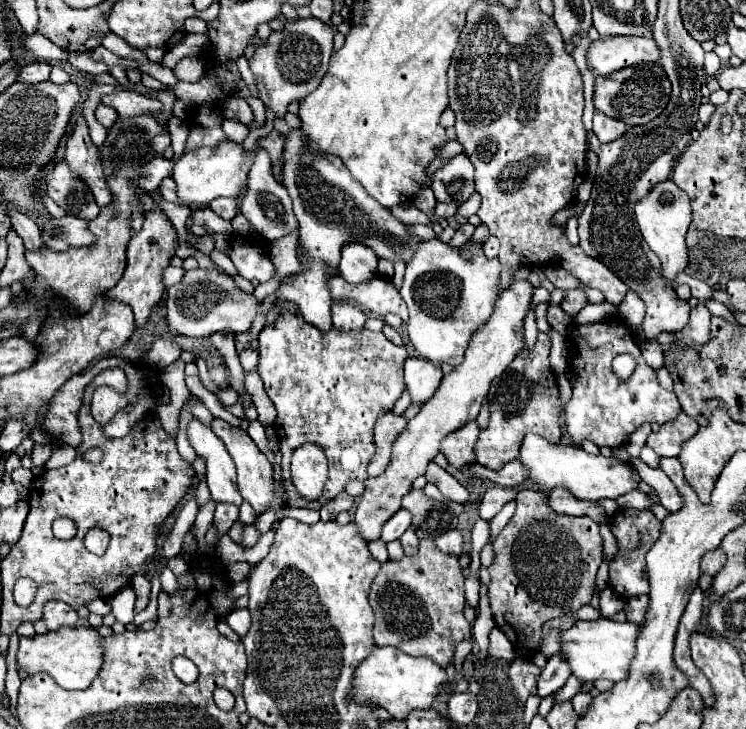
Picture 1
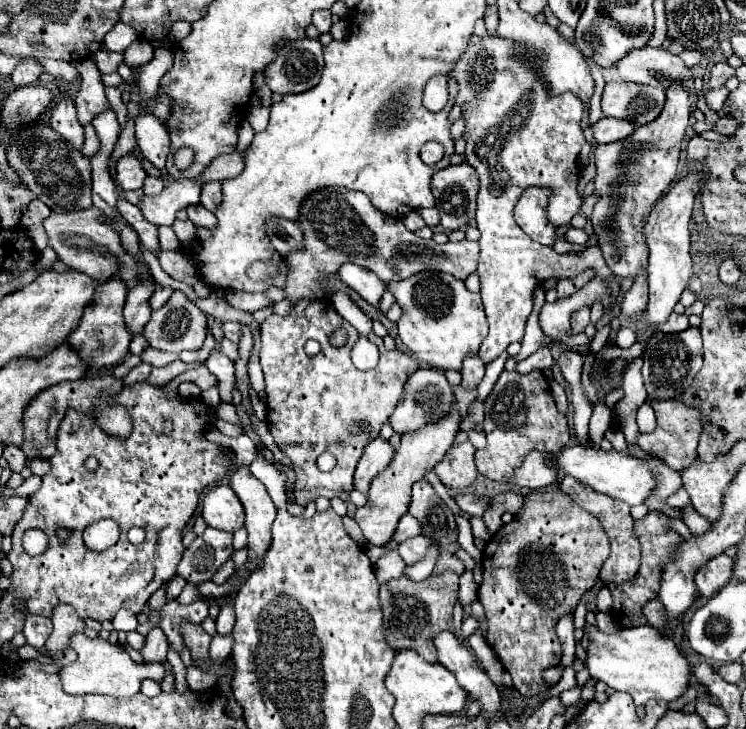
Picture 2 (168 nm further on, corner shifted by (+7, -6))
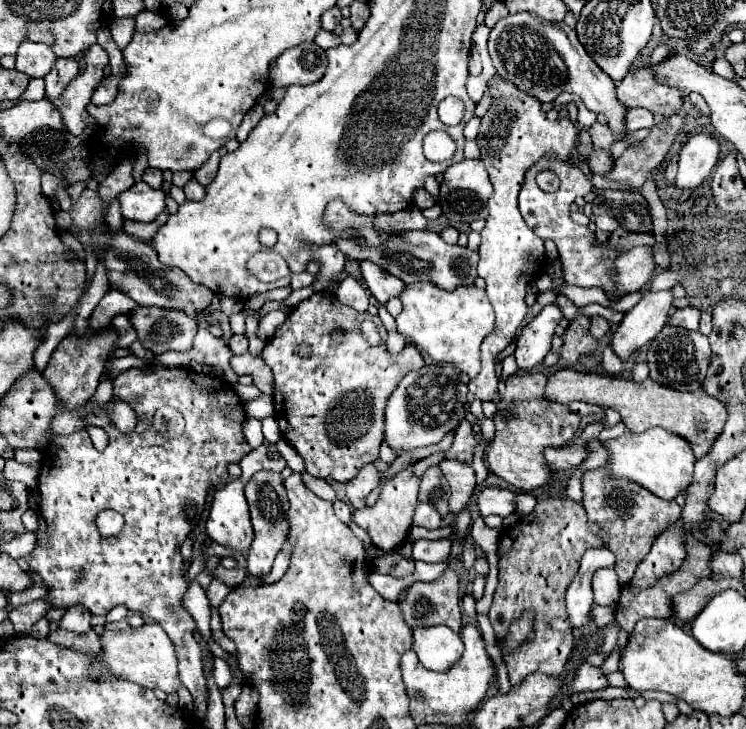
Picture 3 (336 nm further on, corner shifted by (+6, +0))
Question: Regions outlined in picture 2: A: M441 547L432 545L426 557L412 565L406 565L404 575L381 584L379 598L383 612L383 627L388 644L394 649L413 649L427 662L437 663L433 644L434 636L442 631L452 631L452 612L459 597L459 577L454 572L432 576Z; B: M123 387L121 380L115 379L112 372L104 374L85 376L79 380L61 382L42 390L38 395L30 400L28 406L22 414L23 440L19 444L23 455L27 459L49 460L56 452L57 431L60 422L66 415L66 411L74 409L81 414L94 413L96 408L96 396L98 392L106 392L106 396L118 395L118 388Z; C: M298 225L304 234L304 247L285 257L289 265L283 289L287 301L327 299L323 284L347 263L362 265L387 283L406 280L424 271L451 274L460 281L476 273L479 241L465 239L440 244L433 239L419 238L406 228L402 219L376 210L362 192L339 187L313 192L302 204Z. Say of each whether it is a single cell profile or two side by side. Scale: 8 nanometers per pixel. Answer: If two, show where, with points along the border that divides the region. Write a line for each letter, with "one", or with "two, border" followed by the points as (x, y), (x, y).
A: two, border (404, 575), (415, 581), (422, 580), (431, 575)
B: one
C: one

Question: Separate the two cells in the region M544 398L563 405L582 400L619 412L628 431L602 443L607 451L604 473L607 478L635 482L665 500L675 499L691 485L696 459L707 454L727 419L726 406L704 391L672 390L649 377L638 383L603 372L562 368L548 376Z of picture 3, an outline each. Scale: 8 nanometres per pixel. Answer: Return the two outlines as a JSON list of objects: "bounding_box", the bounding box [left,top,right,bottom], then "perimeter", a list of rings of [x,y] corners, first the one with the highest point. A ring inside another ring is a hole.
[{"bounding_box":[544,368,727,459],"perimeter":[[[562,368],[559,372],[548,376],[544,398],[563,405],[582,400],[605,409],[613,408],[621,415],[628,431],[634,433],[642,433],[659,427],[681,435],[681,438],[687,439],[687,443],[690,443],[696,459],[701,459],[707,454],[727,419],[726,406],[704,391],[672,390],[672,388],[659,385],[649,377],[644,382],[638,383],[633,379],[621,380],[611,377],[603,372],[588,373],[585,370],[577,372]]]},{"bounding_box":[602,427,696,500],"perimeter":[[[657,427],[642,433],[627,431],[602,444],[607,451],[607,460],[602,467],[607,478],[635,482],[665,500],[675,499],[691,485],[696,458],[690,443],[681,435]]]}]

